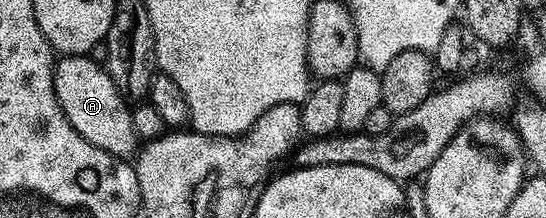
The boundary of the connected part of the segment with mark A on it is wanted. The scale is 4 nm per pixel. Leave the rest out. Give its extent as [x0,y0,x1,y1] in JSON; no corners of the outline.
[54,55,140,159]

